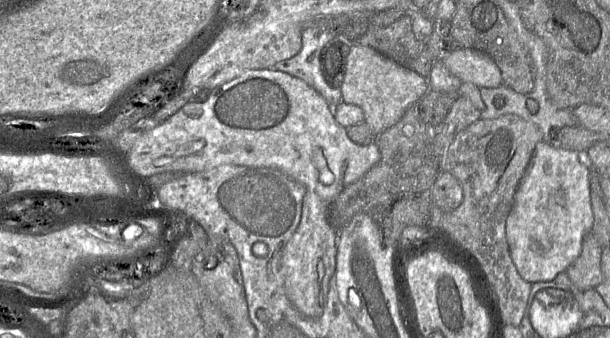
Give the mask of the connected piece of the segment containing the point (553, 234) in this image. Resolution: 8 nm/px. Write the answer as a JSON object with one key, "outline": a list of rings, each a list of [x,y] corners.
{"outline":[[[541,140],[515,193],[513,207],[506,222],[506,237],[511,257],[520,276],[530,283],[552,281],[580,256],[586,233],[594,223],[590,198],[590,168],[585,154],[554,146]]]}

